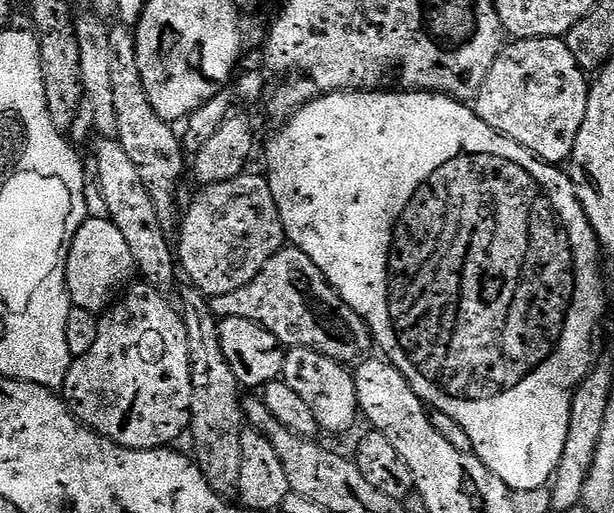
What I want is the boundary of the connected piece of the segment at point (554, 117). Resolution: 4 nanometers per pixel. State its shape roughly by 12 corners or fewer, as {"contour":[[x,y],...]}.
{"contour":[[567,42],[500,50],[474,110],[543,163],[567,164],[589,80]]}

